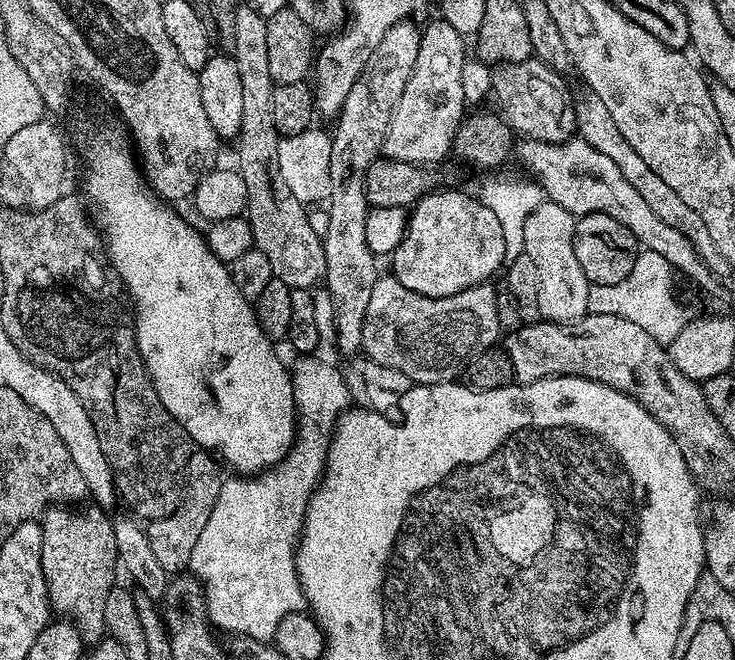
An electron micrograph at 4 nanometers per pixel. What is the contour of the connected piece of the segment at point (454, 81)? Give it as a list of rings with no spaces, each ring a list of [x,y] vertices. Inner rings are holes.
[[[435,19],[423,25],[414,70],[410,70],[406,90],[402,90],[402,98],[398,98],[394,114],[390,114],[390,126],[386,126],[382,152],[389,160],[436,166],[444,155],[452,152],[456,131],[466,115],[462,92],[462,68],[466,61],[464,36],[453,21]]]

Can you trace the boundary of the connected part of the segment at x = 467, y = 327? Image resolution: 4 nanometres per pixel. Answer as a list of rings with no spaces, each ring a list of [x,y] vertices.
[[[391,274],[381,275],[374,282],[374,291],[370,294],[370,303],[366,305],[366,322],[362,330],[362,352],[368,355],[367,359],[373,364],[381,364],[382,366],[390,366],[390,370],[402,370],[402,374],[409,376],[416,384],[442,384],[452,382],[457,379],[453,372],[444,372],[444,340],[448,340],[448,336],[456,336],[456,348],[472,348],[472,352],[476,355],[479,353],[476,348],[491,348],[497,343],[498,337],[501,335],[502,329],[499,324],[499,311],[496,309],[497,289],[491,283],[484,284],[484,308],[480,308],[480,284],[474,286],[465,292],[454,294],[456,300],[448,300],[447,298],[426,298],[422,294],[414,294],[414,290],[406,290],[406,286],[402,286],[402,282],[398,282],[396,277]]]

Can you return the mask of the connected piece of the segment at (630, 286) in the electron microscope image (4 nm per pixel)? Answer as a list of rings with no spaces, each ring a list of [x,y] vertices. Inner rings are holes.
[[[647,250],[637,251],[634,270],[622,278],[622,282],[614,282],[614,286],[592,285],[588,299],[588,311],[591,314],[618,314],[618,318],[626,318],[646,330],[650,338],[662,345],[671,344],[673,338],[682,330],[686,322],[684,308],[676,301],[676,288],[672,285],[674,270],[662,258],[662,254],[654,254]]]

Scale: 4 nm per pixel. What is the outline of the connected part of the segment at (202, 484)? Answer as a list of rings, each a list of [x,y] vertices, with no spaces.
[[[193,451],[184,471],[180,505],[174,510],[174,514],[161,520],[153,520],[147,525],[150,547],[154,549],[154,555],[162,565],[162,570],[169,574],[180,574],[188,568],[190,554],[194,554],[194,546],[198,543],[202,529],[205,528],[206,521],[210,519],[210,513],[214,510],[214,502],[218,502],[218,490],[222,483],[219,467],[221,468],[221,465],[211,451]]]

